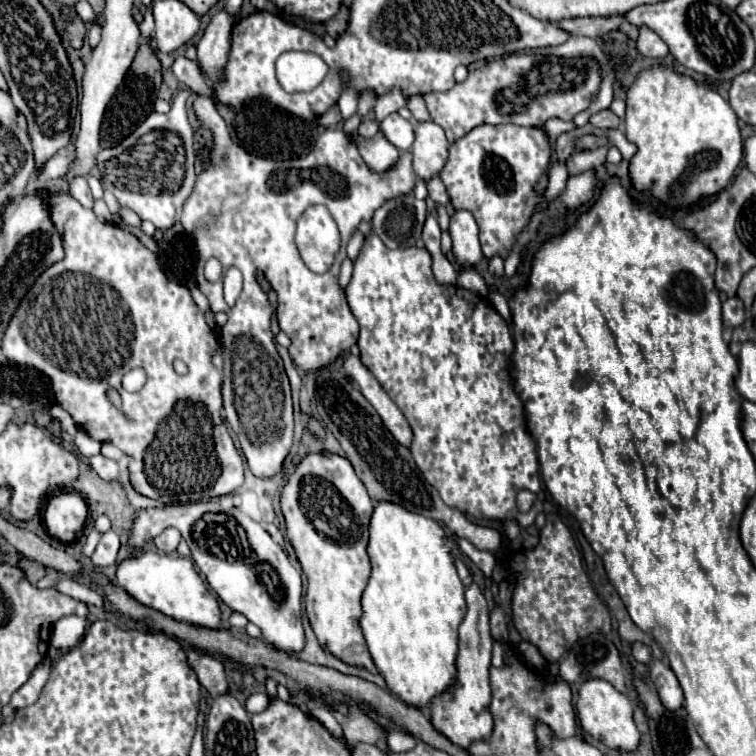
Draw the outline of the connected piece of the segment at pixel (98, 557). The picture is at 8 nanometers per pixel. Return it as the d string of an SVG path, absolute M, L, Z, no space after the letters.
M109 529L109 531L101 537L101 541L99 541L99 545L97 545L95 553L91 555L93 563L95 563L97 567L113 565L113 563L115 563L115 559L117 559L119 545L121 545L121 543L119 543L119 535L117 535L113 529Z

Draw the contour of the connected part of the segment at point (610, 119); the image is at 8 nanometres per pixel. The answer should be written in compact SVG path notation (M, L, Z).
M609 109L591 115L591 117L589 117L589 123L591 123L593 127L599 127L599 129L617 129L617 127L621 125L619 117L617 117L615 113L611 113Z

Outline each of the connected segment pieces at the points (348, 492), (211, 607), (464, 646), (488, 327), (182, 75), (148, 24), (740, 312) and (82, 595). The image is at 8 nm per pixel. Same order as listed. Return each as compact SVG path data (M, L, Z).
M311 453L297 465L295 473L291 473L281 493L281 511L285 515L289 541L297 553L303 573L307 575L305 607L319 645L347 665L365 667L369 673L377 673L377 667L371 661L367 643L359 627L361 595L371 577L367 543L369 543L369 517L373 515L373 503L371 497L367 495L365 485L355 475L353 465L345 457L331 453Z
M153 551L133 555L117 567L117 583L141 605L151 607L175 621L183 621L207 629L227 627L227 623L221 619L219 601L209 591L201 575L195 571L193 561L189 557L181 557L175 553L173 555L153 553Z
M471 581L465 587L467 615L459 627L459 657L457 657L457 683L451 691L439 695L429 705L433 727L443 733L451 743L459 747L469 747L473 741L487 739L493 731L493 717L489 713L489 665L493 639L489 633L489 607L479 585Z
M375 233L365 239L363 249L361 249L361 253L359 253L359 257L353 265L353 277L351 277L351 283L347 285L345 293L347 293L351 313L355 315L355 319L359 321L359 327L361 327L361 333L359 333L359 339L357 339L357 345L361 349L361 361L377 377L381 387L387 391L387 395L397 403L401 413L407 417L407 421L413 429L413 435L415 435L413 445L411 445L411 453L413 453L413 459L415 459L417 467L421 469L423 477L439 491L441 499L449 507L455 507L455 509L471 515L471 517L477 517L477 519L499 519L499 521L515 519L515 521L521 523L523 529L531 527L537 513L541 511L541 503L535 501L533 507L527 513L519 513L517 505L515 505L515 497L521 489L529 489L533 493L539 493L539 489L541 489L537 443L533 441L533 437L527 429L525 407L523 407L523 401L519 399L519 395L515 393L515 381L511 377L511 371L513 371L513 365L511 365L513 337L511 337L507 321L493 307L489 307L483 297L475 295L473 291L467 291L467 289L457 287L457 285L439 285L433 277L431 257L429 257L427 249L409 247L409 249L391 251L383 245L383 241Z
M183 55L175 57L175 63L173 63L173 73L175 73L177 81L185 83L187 87L191 87L191 89L193 89L197 95L209 97L211 101L215 99L215 93L213 93L213 89L205 85L205 81L203 81L203 75L199 73L199 69L197 69L195 61L189 61L189 59L187 59L187 57L183 57Z
M148 9L147 13L145 13L143 23L139 25L141 35L143 35L147 41L153 41L153 39L155 39L155 25L153 25L153 15L151 13L151 9Z
M731 297L723 303L723 325L725 327L739 327L745 321L745 307L737 297Z
M71 577L57 579L57 581L55 581L55 589L61 591L61 593L65 593L65 595L69 595L69 597L73 597L73 599L79 599L79 601L83 601L83 603L87 603L87 605L103 607L103 597L101 597L97 591L93 591L91 587L79 583L79 581L71 579Z

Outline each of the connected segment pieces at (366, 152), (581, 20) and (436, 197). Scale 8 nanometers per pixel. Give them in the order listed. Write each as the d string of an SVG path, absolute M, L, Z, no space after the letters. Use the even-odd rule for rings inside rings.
M381 131L371 139L357 139L357 149L365 163L379 173L387 171L399 159L399 149L385 141L385 135Z
M577 17L577 19L563 19L555 23L559 29L571 33L571 35L585 35L585 37L603 37L605 33L617 29L623 31L629 39L637 41L639 29L625 21L625 17Z
M439 177L427 181L427 189L429 189L429 197L435 201L435 205L443 205L445 207L449 203L449 195L447 195L445 185L443 185L443 181Z

